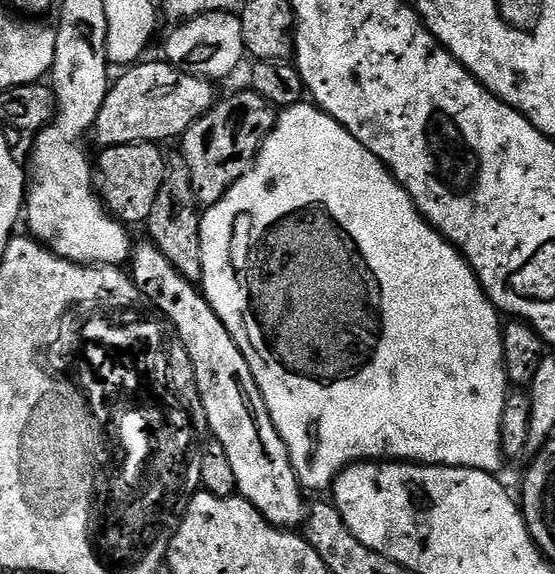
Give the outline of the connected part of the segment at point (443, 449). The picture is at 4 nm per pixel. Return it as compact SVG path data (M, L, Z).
M307 101L298 103L295 107L282 108L275 120L275 128L271 130L269 137L263 142L262 147L259 148L259 155L255 158L255 164L232 185L229 193L225 193L225 197L221 197L221 201L217 201L212 207L206 208L202 212L201 218L203 221L201 225L201 261L203 262L201 290L207 296L209 305L217 313L217 317L221 317L225 329L229 329L233 341L237 341L237 345L241 349L245 361L249 361L249 369L253 369L253 377L261 389L261 397L269 409L273 425L277 429L281 441L285 441L295 475L299 478L300 487L306 489L308 492L323 491L326 487L328 490L334 484L335 478L344 469L350 467L352 463L379 461L382 459L387 461L406 461L408 463L425 463L433 467L468 467L469 469L492 473L498 472L497 469L499 466L504 466L505 460L503 458L503 450L501 449L501 413L507 404L509 382L506 370L503 368L503 327L501 326L501 322L499 323L499 319L501 320L500 312L496 311L494 305L487 300L487 294L484 293L483 286L480 285L474 269L455 250L452 243L448 243L439 232L434 231L427 224L427 220L415 208L415 202L409 197L409 193L403 188L403 184L398 183L391 176L391 172L388 171L387 166L373 153L369 153L365 149L365 145L361 145L361 141L354 139L333 116L326 115L324 111L319 110L318 107Z

